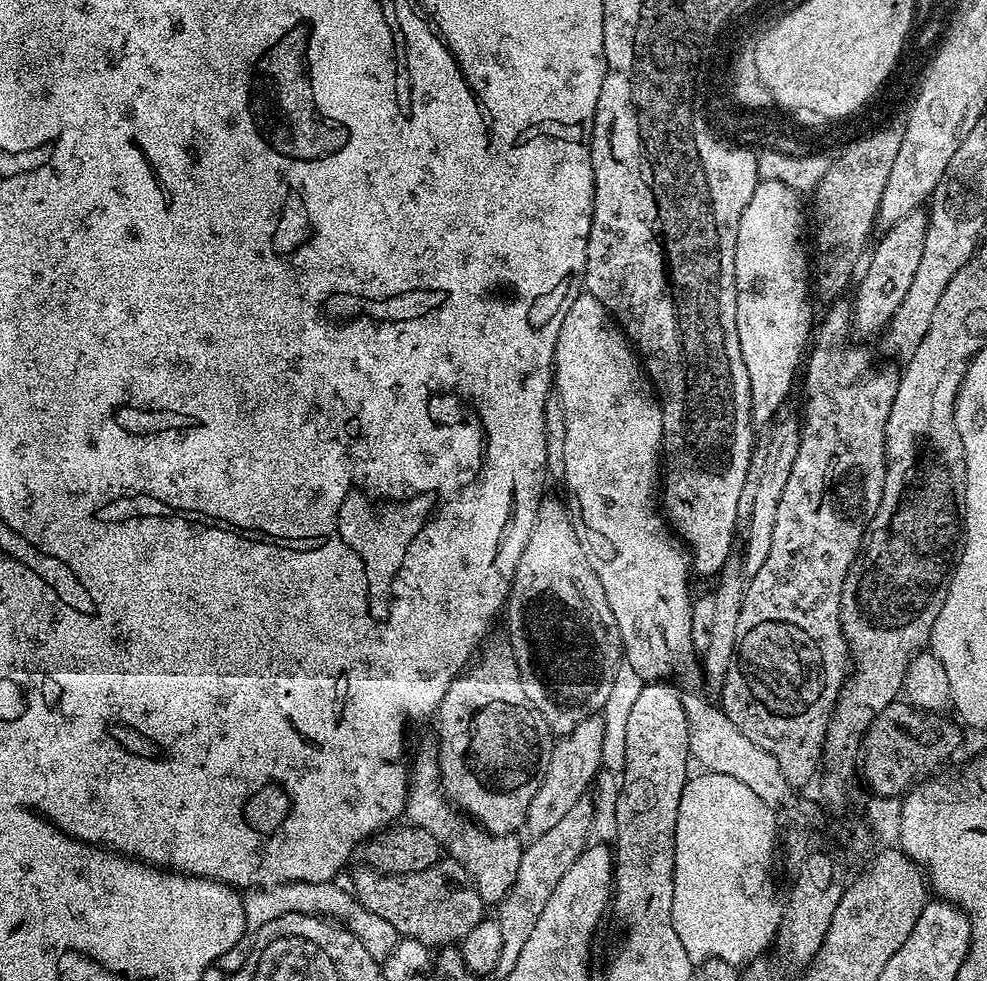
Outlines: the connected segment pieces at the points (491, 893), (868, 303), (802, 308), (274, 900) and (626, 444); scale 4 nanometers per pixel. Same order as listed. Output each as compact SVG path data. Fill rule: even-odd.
M424 736L421 738L420 745L417 746L416 753L414 753L412 756L412 768L410 764L410 771L407 773L407 775L408 775L408 801L406 801L404 804L404 811L406 813L407 819L411 821L411 823L415 824L417 828L425 828L425 830L427 830L428 833L431 834L432 837L435 838L435 840L446 849L447 855L449 852L449 854L452 855L453 858L457 860L457 862L455 861L455 863L459 865L459 867L462 869L462 872L463 872L462 867L464 867L465 873L463 872L463 875L465 877L472 876L472 877L468 877L470 878L472 889L476 891L476 893L478 894L478 898L482 898L482 902L485 904L485 906L499 905L500 901L503 900L505 894L508 893L508 891L510 890L510 886L514 886L514 878L518 878L518 866L522 862L522 854L524 853L525 850L525 845L523 843L520 844L519 839L521 837L516 834L513 834L511 836L493 836L492 833L484 831L484 829L481 828L479 824L473 822L471 819L463 818L461 816L461 813L457 811L455 807L453 807L448 797L444 795L444 789L441 788L440 786L440 754L438 751L437 741L433 739L433 737L432 740L428 736Z
M917 210L906 214L906 218L898 218L894 226L890 226L884 233L884 237L875 244L867 257L868 269L864 277L855 285L856 300L852 304L852 330L857 337L879 337L888 327L891 316L898 310L899 304L904 299L906 292L913 285L914 274L917 273L918 262L921 261L923 242L926 239L928 228L927 215Z
M761 180L757 184L756 189L754 190L754 198L750 198L750 202L746 202L746 210L742 210L742 218L738 222L738 238L736 239L736 257L734 258L734 274L736 275L736 321L738 322L738 346L742 350L742 362L746 362L746 374L750 376L750 398L752 399L752 422L753 425L760 426L760 424L768 424L776 416L776 411L784 404L784 399L788 396L788 391L792 388L792 379L797 379L798 373L802 368L802 361L806 356L806 349L810 344L810 337L814 332L814 320L812 324L812 304L808 301L808 292L810 296L810 256L806 251L804 253L804 212L800 209L800 200L801 197L795 192L790 186L786 186L782 182L777 180Z
M294 882L293 884L275 884L272 888L254 888L244 896L244 913L249 929L259 930L266 922L274 922L274 918L282 918L286 914L301 912L307 916L322 916L325 918L340 918L345 916L346 927L352 931L370 950L370 954L377 958L383 958L394 950L398 934L386 918L378 918L378 914L370 914L360 901L347 887L339 888L339 883L329 882L319 884L318 882Z
M582 294L574 302L574 306L570 306L570 310L566 310L566 318L562 318L562 330L558 330L558 338L556 339L556 363L554 365L554 388L559 393L562 402L562 408L565 411L566 418L566 472L563 483L568 486L568 492L572 495L570 499L570 511L574 517L576 533L582 542L582 550L586 554L586 558L590 558L590 566L594 566L594 574L598 574L598 582L602 582L602 590L606 590L606 602L610 602L610 610L614 610L614 622L618 622L618 634L620 635L620 646L622 656L628 664L634 668L637 674L644 682L660 682L673 672L676 676L684 676L692 668L692 656L694 657L694 649L692 647L692 639L690 638L690 614L692 613L693 597L688 596L688 576L690 577L690 556L686 551L685 545L681 543L675 532L672 531L663 511L661 501L658 499L658 485L662 480L662 449L664 446L664 423L662 422L662 410L660 409L659 399L642 367L641 361L638 359L637 353L634 351L633 345L626 339L623 331L614 323L608 311L602 306L602 302L598 302L598 298Z

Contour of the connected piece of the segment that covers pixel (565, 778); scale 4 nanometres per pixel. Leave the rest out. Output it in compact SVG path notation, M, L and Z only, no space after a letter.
M589 718L578 722L578 726L574 726L566 735L559 737L551 745L544 766L544 774L540 777L540 785L534 798L530 798L530 806L524 819L527 831L532 831L533 837L538 837L546 830L551 830L574 806L574 802L583 799L589 789L593 787L593 780L602 768L600 761L602 740L602 720Z

